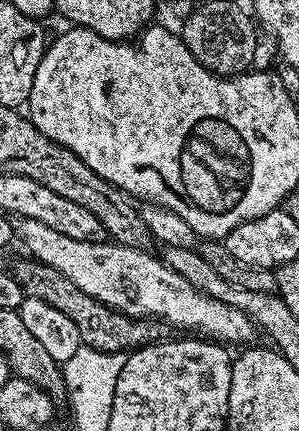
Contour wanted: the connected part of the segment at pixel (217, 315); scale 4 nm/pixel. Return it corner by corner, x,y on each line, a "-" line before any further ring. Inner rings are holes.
19,218
16,222
16,238
20,243
26,245
26,250
31,259
35,262
43,262
48,268
56,268
56,272
60,272
60,276
68,276
72,280
72,284
76,284
76,288
80,288
80,292
84,292
88,296
92,296
96,300
100,300
108,308
112,308
118,314
126,314
130,318
148,318
151,320
164,320
167,327
179,326
182,332
197,332
202,336
209,336
211,339
217,340
222,344
231,344
230,342
246,342
242,344
250,344
254,338
254,330
256,332
256,323
247,316
240,308
232,308
228,304
224,304
220,300
212,300
212,296
200,293
196,288
192,288
192,284
188,284
188,280
184,280
184,276
180,276
180,272
172,272
172,268
168,268
161,257
154,258
149,253
149,249
143,248
137,250
131,246
122,246
119,242
113,240
91,240
89,242
81,242
80,240
72,240
72,236
64,236
64,232
56,232
56,228
48,228
48,224
40,224
38,220
28,220
27,218

